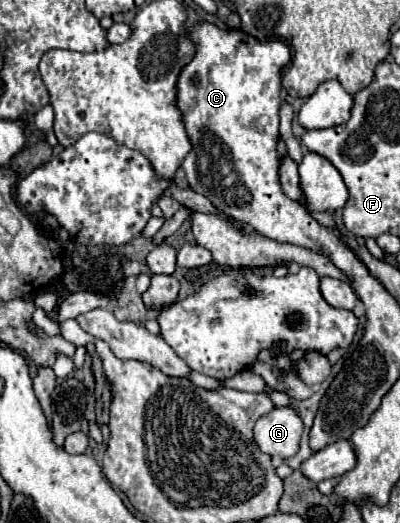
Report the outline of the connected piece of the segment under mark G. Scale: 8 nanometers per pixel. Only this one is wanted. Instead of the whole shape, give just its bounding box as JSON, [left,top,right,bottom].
[255,407,303,459]

